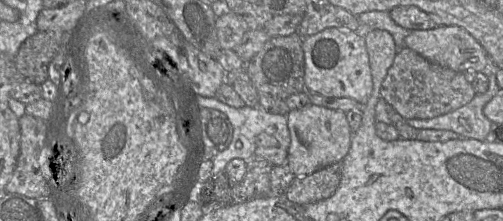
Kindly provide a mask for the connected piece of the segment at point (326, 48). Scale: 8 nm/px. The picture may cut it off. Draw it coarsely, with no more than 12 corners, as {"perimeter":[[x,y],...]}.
{"perimeter":[[338,28],[303,37],[308,92],[366,105],[365,37]]}

